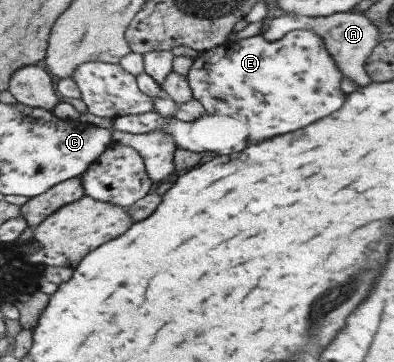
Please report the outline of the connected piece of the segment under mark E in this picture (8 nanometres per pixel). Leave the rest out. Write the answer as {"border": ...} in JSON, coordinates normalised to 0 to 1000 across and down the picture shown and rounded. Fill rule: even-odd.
{"border":[[[787,77],[731,86],[706,110],[680,113],[668,91],[599,110],[574,113],[497,157],[477,207],[492,268],[520,290],[523,312],[490,337],[470,337],[442,323],[416,326],[401,309],[305,323],[284,334],[289,359],[340,373],[386,367],[416,356],[442,378],[462,412],[513,423],[541,417],[553,428],[609,423],[640,395],[665,395],[685,378],[756,362],[761,351],[792,345],[873,296],[883,265],[868,251],[873,199],[848,166],[843,144],[827,127],[825,102]]]}

